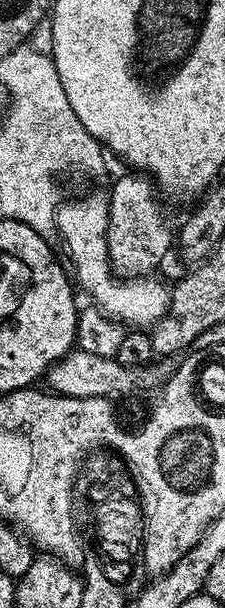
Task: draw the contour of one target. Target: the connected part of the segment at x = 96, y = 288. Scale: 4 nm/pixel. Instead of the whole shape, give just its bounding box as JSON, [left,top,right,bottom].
[57,194,170,328]

